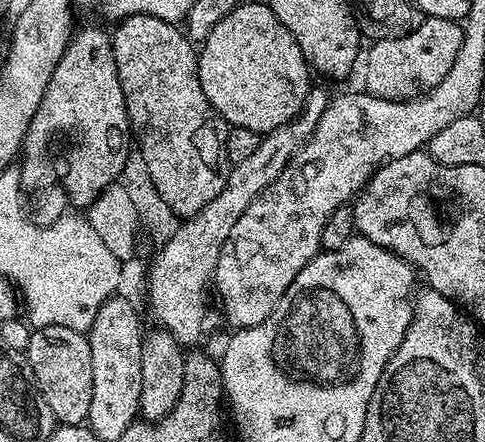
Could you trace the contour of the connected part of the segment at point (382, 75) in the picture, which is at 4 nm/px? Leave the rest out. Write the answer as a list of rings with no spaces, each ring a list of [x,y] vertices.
[[[431,17],[423,20],[420,28],[408,32],[408,36],[374,42],[371,50],[364,54],[365,89],[378,98],[401,102],[427,94],[448,76],[448,68],[452,68],[461,43],[462,27],[455,19]]]

